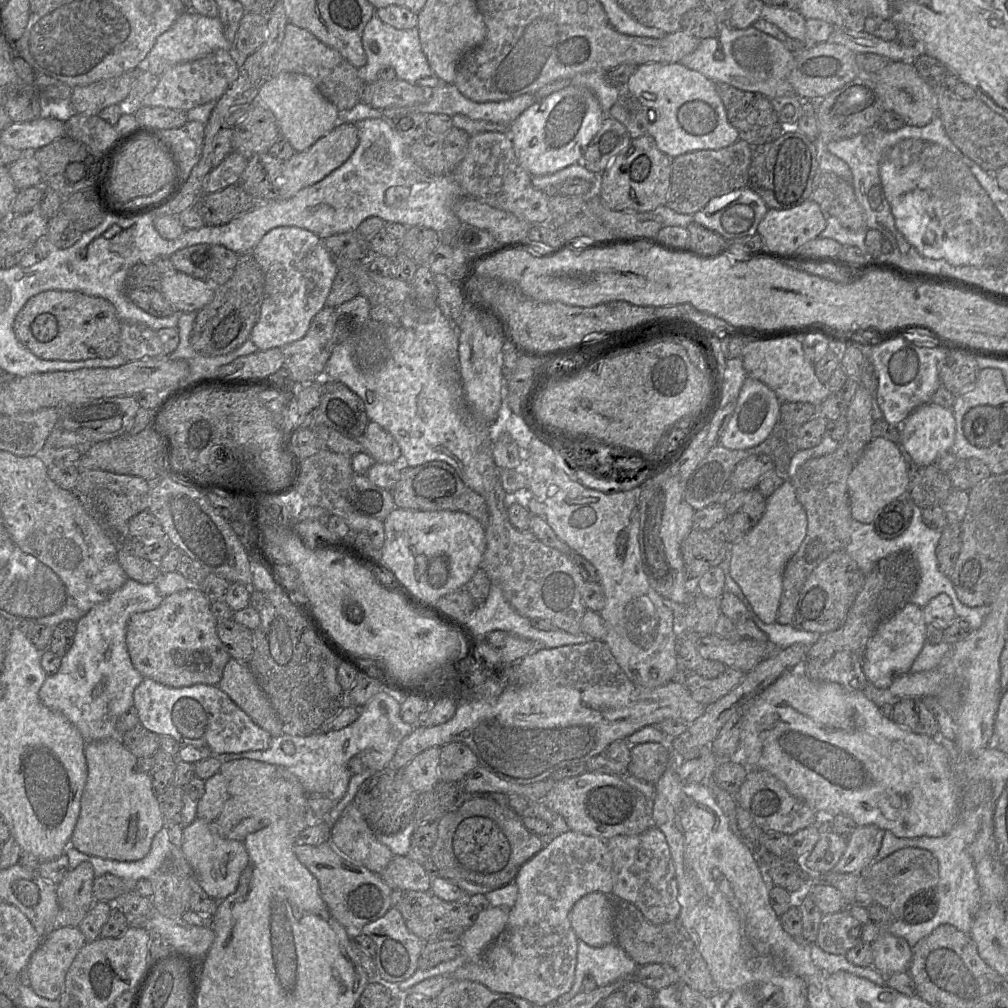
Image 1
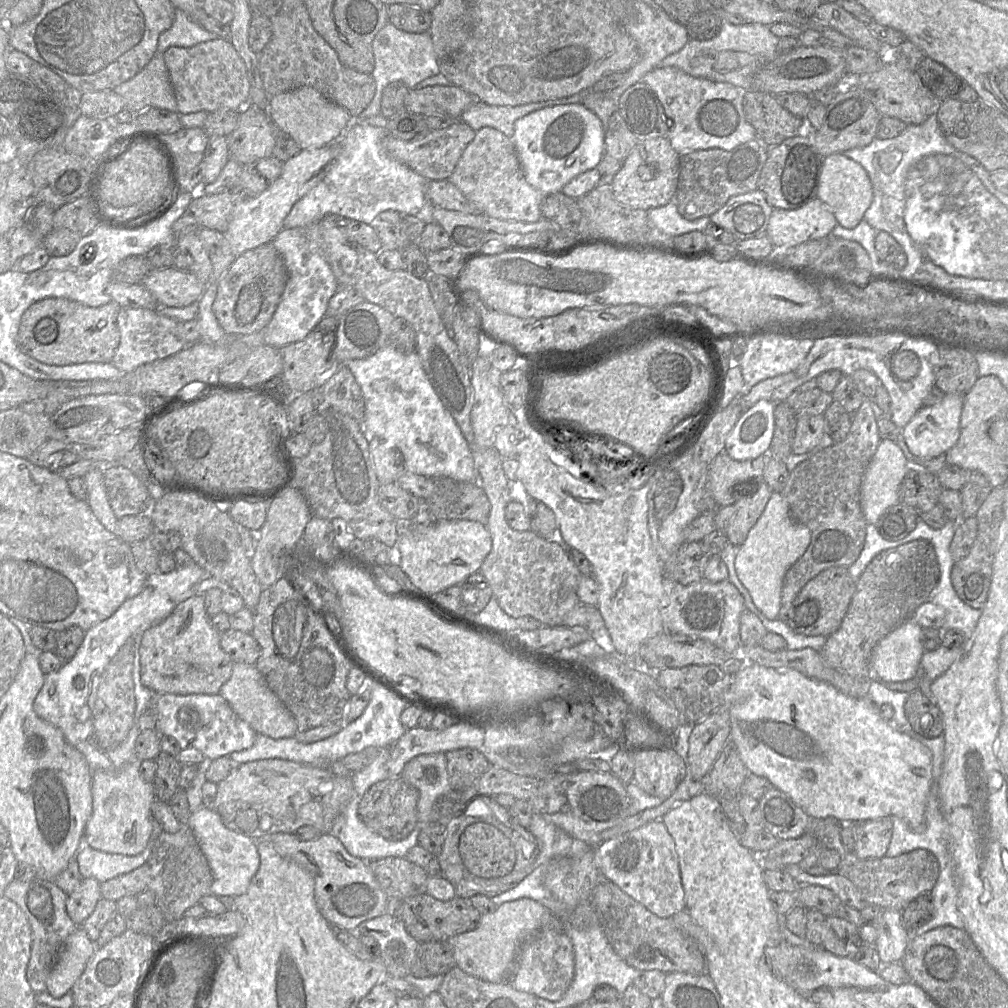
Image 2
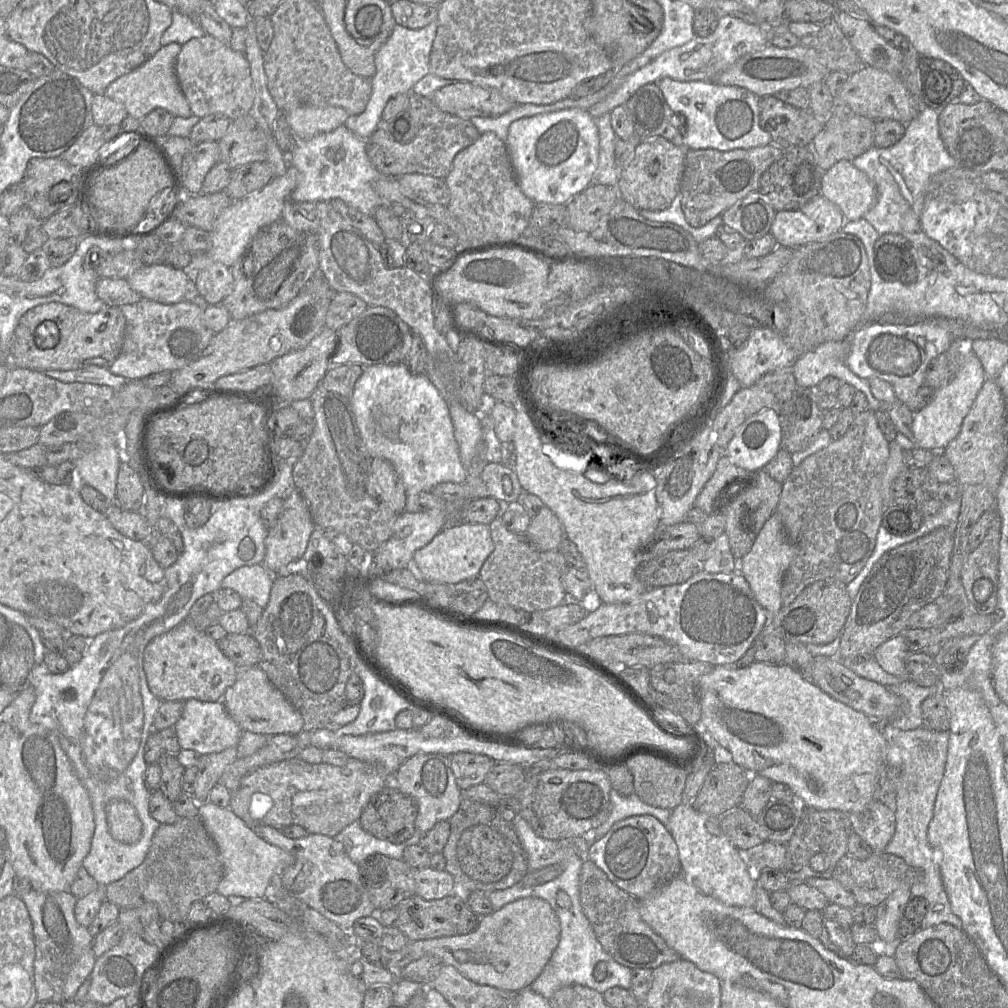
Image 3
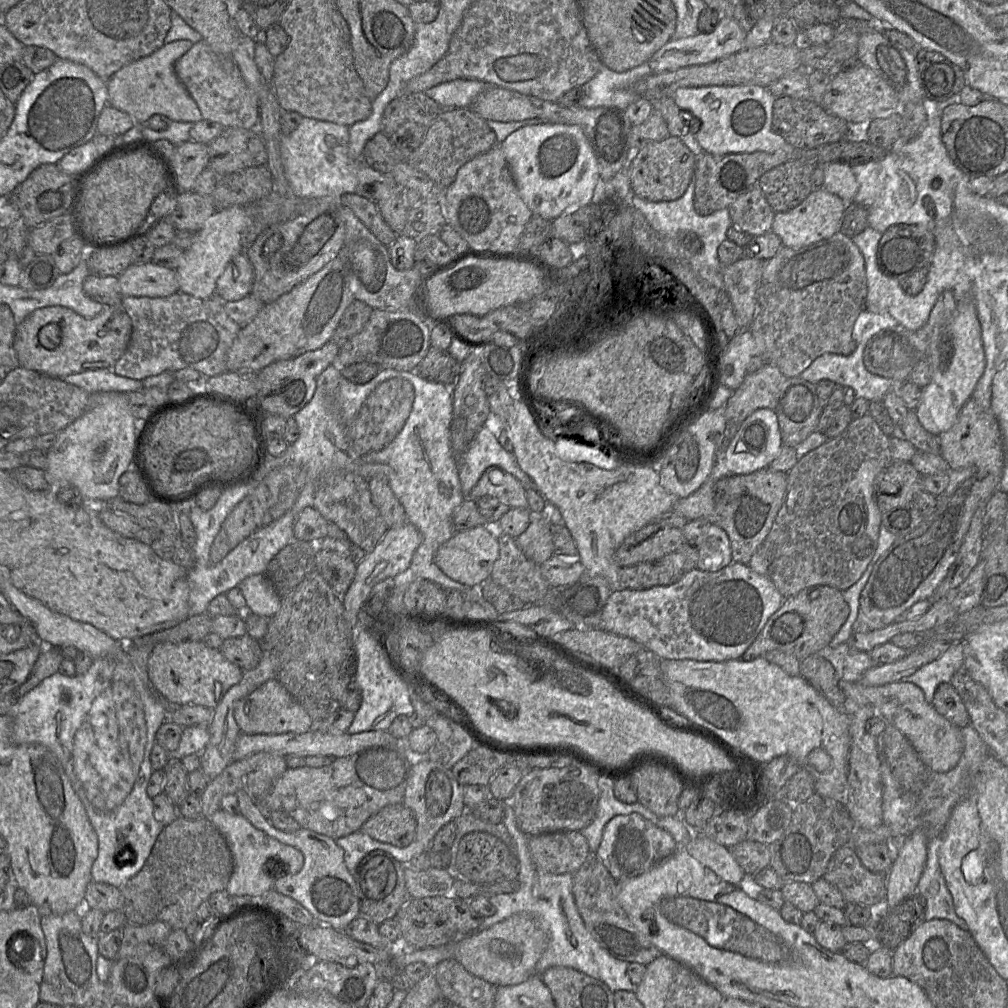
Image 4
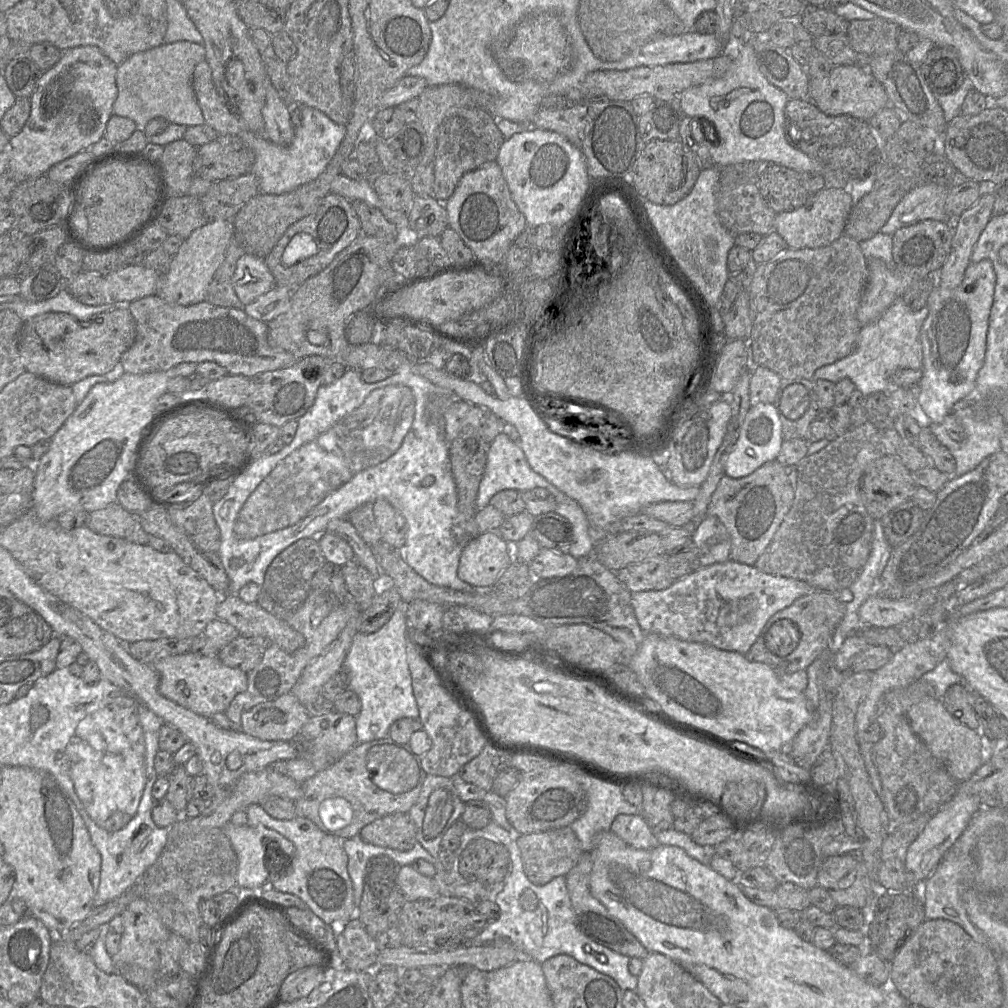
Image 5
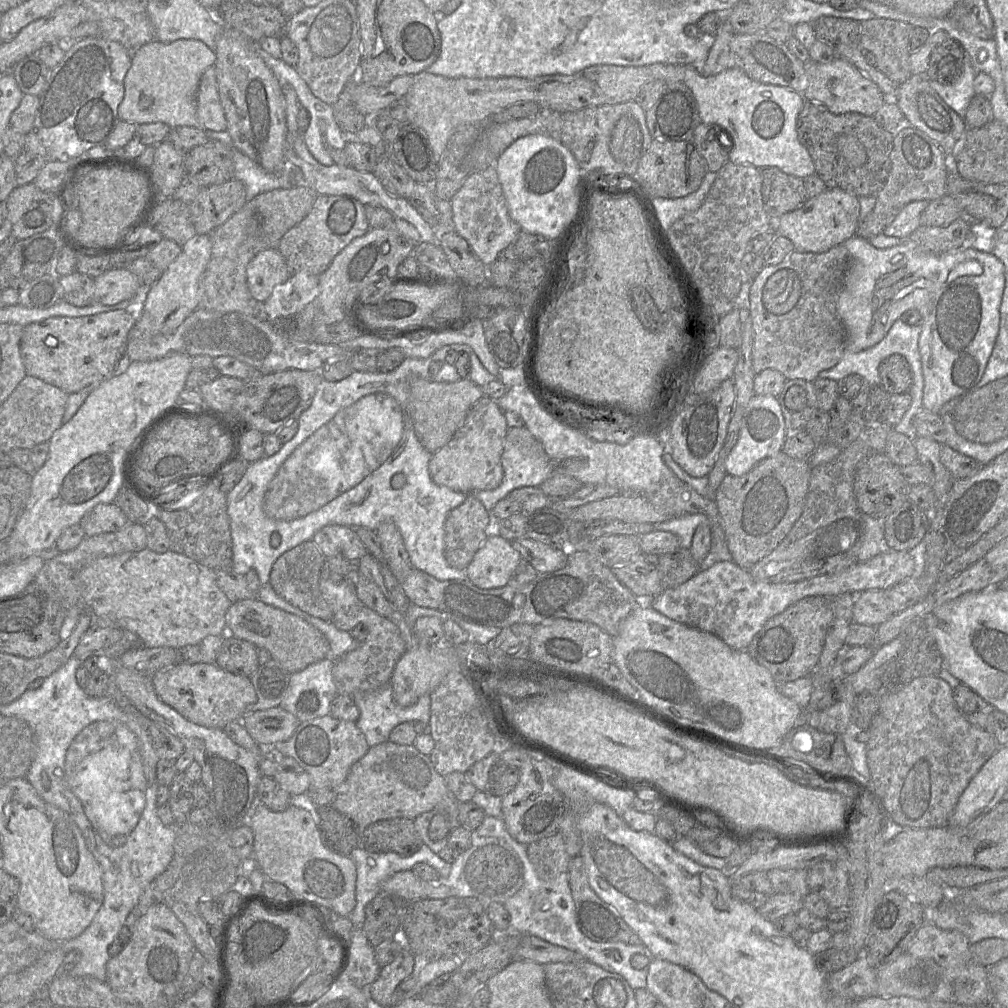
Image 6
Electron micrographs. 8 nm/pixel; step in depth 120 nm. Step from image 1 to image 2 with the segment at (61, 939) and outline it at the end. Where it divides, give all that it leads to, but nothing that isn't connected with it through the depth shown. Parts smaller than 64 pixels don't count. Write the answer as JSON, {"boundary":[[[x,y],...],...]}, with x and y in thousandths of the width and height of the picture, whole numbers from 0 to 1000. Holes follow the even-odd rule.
{"boundary":[[[77,920],[65,932],[60,949],[47,969],[47,984],[53,990],[61,990],[69,984],[94,943],[95,936],[81,920]]]}

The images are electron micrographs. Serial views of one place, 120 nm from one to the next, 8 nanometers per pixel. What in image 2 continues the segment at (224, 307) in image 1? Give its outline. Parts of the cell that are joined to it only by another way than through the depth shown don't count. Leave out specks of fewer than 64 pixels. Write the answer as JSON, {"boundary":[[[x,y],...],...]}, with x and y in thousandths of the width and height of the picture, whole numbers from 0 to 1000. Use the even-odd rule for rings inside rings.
{"boundary":[[[270,240],[245,248],[235,254],[215,280],[211,311],[226,332],[248,332],[261,329],[279,298],[286,277],[280,254]]]}

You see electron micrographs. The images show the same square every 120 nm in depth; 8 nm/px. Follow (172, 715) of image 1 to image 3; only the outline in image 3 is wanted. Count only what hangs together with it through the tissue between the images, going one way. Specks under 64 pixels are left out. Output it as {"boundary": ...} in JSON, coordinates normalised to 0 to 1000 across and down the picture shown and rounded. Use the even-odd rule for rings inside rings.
{"boundary":[[[188,693],[182,698],[182,707],[173,719],[180,744],[192,744],[198,749],[204,749],[236,739],[241,724],[227,708],[221,695],[201,696]]]}

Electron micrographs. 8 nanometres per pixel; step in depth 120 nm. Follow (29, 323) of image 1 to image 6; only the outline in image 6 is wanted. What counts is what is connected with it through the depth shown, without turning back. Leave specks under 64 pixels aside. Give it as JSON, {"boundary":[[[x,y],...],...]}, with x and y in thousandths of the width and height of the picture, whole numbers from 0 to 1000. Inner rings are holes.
{"boundary":[[[116,307],[90,313],[55,313],[24,323],[20,337],[20,352],[26,371],[52,381],[66,391],[74,390],[89,381],[98,381],[114,370],[116,359],[124,351],[127,331],[134,323],[136,311]]]}

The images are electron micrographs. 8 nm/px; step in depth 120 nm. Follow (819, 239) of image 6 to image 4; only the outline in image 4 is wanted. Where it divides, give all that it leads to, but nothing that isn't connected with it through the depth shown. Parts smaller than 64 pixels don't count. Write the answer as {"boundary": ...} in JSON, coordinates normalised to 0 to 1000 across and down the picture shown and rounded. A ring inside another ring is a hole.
{"boundary":[[[815,186],[808,187],[792,204],[780,210],[770,210],[765,229],[775,237],[777,244],[792,247],[823,236],[833,229],[839,204],[840,201],[832,194],[821,190]]]}

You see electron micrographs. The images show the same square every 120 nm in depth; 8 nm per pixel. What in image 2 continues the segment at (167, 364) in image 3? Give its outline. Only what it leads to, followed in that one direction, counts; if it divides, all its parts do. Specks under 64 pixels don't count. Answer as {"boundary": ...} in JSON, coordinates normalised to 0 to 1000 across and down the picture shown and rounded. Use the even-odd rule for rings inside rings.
{"boundary":[[[120,305],[116,314],[119,339],[110,360],[121,370],[127,370],[145,360],[163,356],[177,350],[185,344],[184,338],[177,333],[177,320],[183,319],[177,319],[167,313],[159,312],[154,307]]]}

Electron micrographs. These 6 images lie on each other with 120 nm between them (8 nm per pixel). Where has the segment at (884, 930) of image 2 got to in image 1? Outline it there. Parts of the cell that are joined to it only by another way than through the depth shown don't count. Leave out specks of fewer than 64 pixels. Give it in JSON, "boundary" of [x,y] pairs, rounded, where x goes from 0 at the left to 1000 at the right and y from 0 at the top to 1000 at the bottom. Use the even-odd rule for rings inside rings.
{"boundary":[[[876,923],[863,938],[867,946],[866,959],[875,967],[901,963],[905,940],[897,931]]]}

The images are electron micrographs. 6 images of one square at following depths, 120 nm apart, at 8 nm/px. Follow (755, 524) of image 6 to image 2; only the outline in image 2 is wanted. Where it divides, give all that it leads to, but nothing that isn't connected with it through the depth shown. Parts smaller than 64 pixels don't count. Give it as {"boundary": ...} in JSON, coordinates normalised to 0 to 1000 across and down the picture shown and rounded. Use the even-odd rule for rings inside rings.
{"boundary":[[[743,476],[742,478],[750,478],[750,480],[746,481],[745,483],[740,483],[739,488],[741,488],[744,485],[748,485],[748,489],[746,491],[738,492],[734,494],[728,500],[729,509],[725,514],[725,517],[719,527],[722,535],[722,539],[731,544],[735,542],[740,536],[744,525],[748,522],[748,520],[755,512],[763,494],[765,493],[765,490],[767,489],[765,484],[757,476],[754,477]]]}

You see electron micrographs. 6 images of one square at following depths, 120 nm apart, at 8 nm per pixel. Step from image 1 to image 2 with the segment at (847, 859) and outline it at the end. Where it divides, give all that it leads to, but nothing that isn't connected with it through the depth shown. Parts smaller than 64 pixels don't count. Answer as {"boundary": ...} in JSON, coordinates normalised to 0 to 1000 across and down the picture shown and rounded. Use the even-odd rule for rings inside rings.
{"boundary":[[[885,811],[847,816],[849,839],[845,850],[851,853],[878,849],[885,829]]]}

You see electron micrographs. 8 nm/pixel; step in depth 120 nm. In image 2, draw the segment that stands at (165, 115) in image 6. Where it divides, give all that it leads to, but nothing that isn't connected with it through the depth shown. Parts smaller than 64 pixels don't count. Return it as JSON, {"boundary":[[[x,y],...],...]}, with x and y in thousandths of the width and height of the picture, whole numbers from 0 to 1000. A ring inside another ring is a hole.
{"boundary":[[[155,52],[139,71],[112,89],[123,98],[124,106],[133,112],[148,106],[177,111],[162,53]]]}

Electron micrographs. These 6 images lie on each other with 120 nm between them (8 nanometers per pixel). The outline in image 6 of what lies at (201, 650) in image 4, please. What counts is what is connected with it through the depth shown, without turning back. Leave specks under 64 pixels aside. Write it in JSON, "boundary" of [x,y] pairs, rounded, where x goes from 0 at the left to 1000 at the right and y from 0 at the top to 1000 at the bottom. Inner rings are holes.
{"boundary":[[[174,658],[152,669],[151,678],[156,689],[163,697],[172,701],[186,714],[206,722],[221,723],[228,716],[240,714],[241,710],[255,694],[248,673],[223,666],[214,658]]]}

